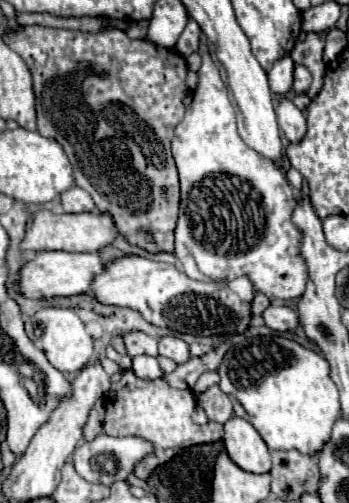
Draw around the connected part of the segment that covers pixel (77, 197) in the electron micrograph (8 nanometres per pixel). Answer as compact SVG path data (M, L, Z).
M70 187L62 193L62 209L64 213L90 213L94 211L94 201L84 189Z

